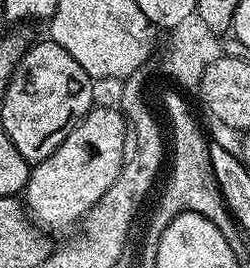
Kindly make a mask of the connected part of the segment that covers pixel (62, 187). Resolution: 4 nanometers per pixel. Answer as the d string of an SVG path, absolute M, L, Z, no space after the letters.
M113 105L91 108L52 156L33 163L24 191L24 205L31 222L43 232L66 230L73 222L74 225L81 223L88 212L86 206L98 194L108 192L107 186L114 182L122 158L122 141L127 137L126 118L121 110Z

